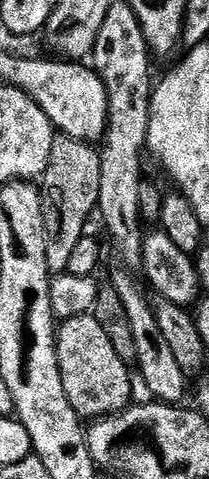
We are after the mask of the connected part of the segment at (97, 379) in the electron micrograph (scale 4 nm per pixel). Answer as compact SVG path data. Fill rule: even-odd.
M73 316L62 321L57 328L56 352L65 395L73 410L82 418L115 416L126 411L133 403L131 372L96 316Z

